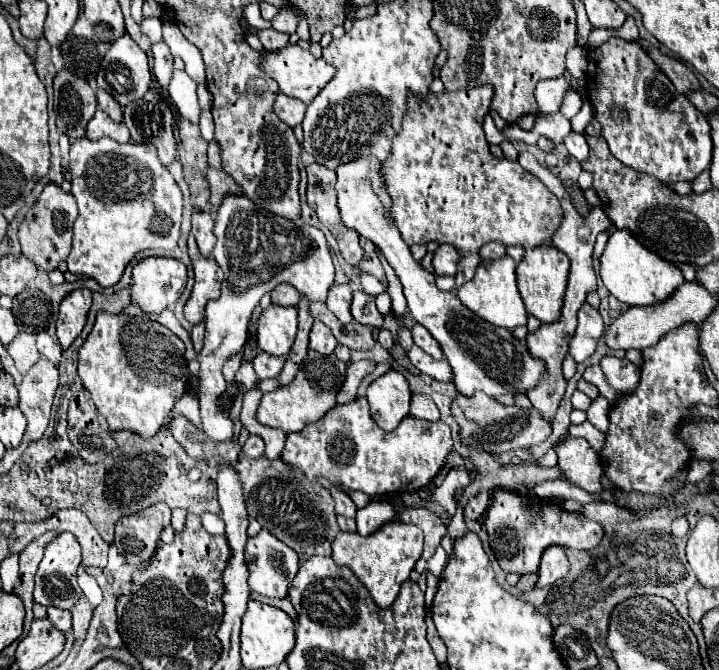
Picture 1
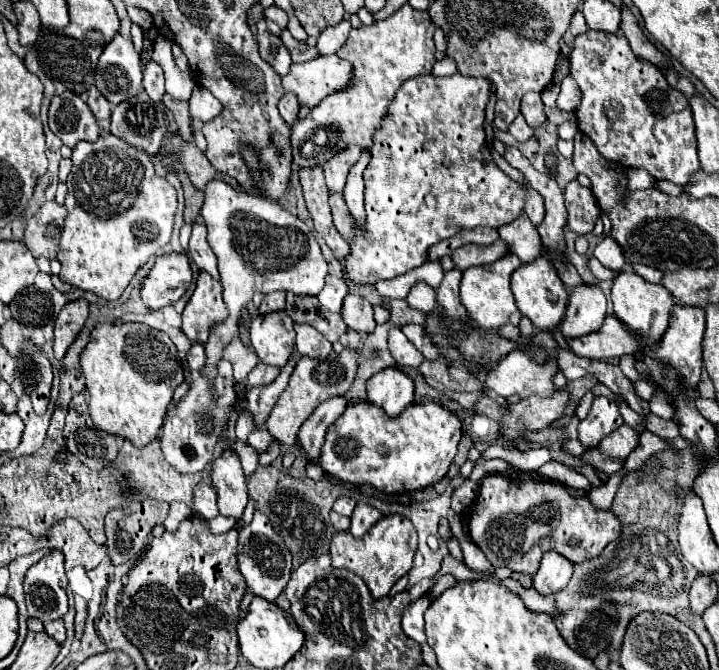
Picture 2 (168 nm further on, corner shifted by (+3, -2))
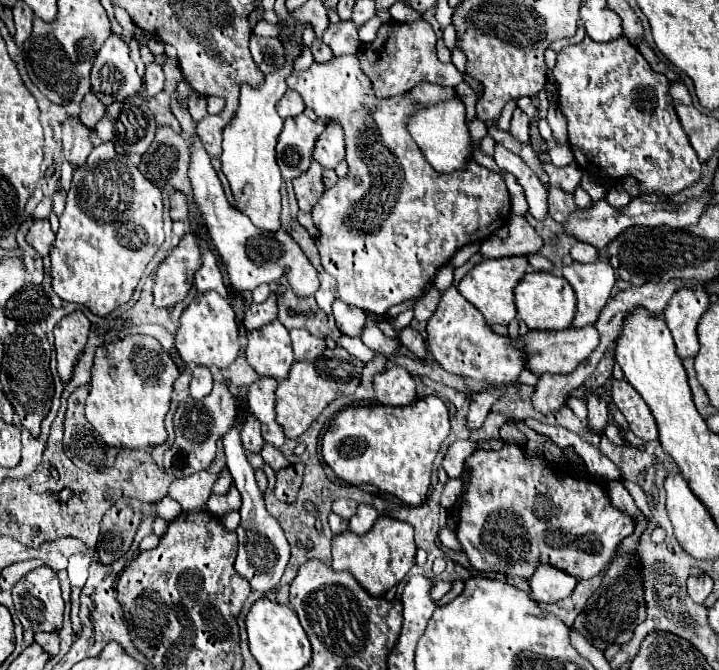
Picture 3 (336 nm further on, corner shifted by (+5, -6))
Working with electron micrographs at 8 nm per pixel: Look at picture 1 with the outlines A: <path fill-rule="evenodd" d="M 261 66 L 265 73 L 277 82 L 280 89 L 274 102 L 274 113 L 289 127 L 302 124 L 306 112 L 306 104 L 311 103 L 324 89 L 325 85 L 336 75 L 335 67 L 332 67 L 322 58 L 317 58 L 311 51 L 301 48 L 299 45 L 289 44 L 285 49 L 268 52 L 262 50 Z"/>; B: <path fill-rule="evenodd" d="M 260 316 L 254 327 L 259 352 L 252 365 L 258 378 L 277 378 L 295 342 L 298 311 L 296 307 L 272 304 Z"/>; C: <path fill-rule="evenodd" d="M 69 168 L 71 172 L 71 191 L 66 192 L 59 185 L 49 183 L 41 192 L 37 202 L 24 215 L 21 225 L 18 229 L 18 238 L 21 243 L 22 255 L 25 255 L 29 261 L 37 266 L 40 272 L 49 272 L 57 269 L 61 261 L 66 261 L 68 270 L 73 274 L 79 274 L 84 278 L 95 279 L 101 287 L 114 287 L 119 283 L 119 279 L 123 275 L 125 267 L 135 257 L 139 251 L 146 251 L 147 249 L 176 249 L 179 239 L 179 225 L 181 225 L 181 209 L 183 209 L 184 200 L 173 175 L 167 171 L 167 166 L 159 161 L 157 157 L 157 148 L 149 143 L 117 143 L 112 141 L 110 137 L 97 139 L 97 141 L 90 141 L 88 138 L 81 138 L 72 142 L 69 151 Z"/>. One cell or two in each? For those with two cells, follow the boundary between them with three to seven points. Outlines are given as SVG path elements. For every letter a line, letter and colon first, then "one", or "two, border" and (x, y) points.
A: two, border (280, 92), (299, 98), (305, 104)
B: two, border (259, 351), (282, 355), (285, 358)
C: two, border (70, 191), (77, 208), (77, 215), (72, 223), (71, 244), (66, 260)

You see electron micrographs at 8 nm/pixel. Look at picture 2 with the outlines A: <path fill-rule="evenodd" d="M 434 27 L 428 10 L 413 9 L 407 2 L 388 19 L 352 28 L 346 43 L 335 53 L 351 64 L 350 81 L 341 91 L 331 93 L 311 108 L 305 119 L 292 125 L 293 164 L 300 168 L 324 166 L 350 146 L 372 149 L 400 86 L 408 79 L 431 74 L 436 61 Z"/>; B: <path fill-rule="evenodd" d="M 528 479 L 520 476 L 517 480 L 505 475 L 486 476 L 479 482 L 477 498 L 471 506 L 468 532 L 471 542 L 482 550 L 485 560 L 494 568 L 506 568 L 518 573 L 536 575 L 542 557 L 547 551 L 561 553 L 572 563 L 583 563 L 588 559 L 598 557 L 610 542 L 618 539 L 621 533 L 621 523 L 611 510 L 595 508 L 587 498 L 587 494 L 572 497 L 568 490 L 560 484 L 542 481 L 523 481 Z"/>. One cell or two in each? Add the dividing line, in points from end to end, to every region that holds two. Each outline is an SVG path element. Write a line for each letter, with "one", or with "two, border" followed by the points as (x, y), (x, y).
A: one
B: one

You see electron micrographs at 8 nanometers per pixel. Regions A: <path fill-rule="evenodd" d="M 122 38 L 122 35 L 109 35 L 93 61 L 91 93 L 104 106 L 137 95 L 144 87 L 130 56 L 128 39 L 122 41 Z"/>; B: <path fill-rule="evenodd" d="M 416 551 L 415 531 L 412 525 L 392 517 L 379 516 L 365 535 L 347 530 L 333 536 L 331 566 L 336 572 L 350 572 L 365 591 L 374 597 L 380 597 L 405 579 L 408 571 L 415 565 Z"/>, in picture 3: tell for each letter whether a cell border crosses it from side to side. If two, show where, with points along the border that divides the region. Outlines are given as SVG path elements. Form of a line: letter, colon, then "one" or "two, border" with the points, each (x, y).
A: one
B: one

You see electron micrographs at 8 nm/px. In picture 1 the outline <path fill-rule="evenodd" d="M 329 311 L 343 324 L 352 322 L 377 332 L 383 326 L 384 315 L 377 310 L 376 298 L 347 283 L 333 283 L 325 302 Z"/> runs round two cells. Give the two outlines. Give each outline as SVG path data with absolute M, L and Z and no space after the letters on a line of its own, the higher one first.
M333 283L332 288L329 289L328 297L325 302L329 311L340 319L343 324L354 322L351 316L351 302L354 287L347 283Z
M355 288L352 293L351 316L354 322L370 327L377 332L383 326L384 315L377 310L376 298L360 288Z

